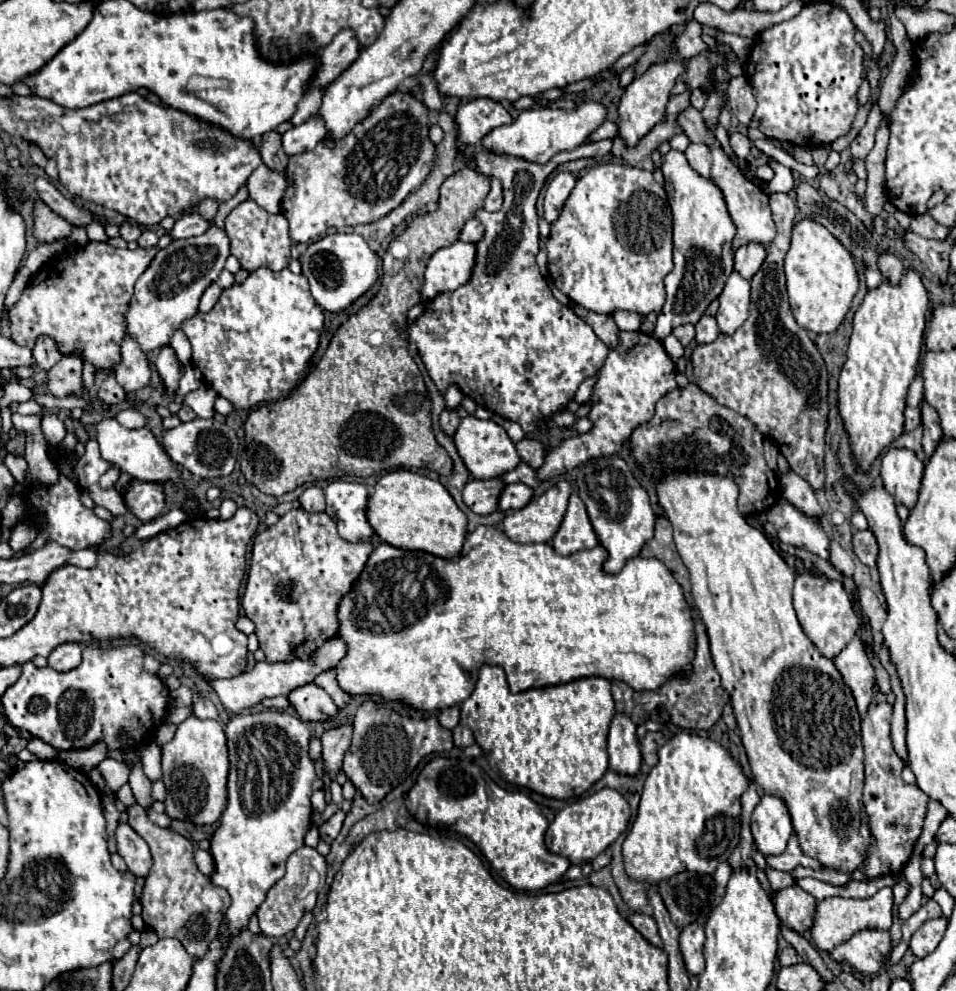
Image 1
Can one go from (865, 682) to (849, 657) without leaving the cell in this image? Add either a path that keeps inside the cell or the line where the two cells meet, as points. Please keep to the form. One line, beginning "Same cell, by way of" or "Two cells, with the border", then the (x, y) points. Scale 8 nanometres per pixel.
Same cell, by way of (861, 664)

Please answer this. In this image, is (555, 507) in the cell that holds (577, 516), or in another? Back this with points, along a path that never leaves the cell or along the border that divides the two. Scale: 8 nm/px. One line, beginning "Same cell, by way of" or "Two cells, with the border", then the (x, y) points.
Two cells, with the border (551, 543), (552, 538), (561, 526), (570, 496), (574, 490)

